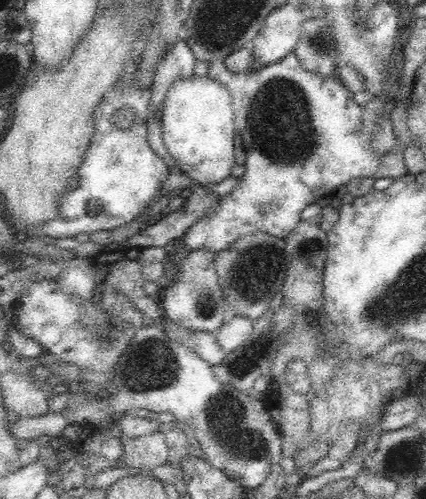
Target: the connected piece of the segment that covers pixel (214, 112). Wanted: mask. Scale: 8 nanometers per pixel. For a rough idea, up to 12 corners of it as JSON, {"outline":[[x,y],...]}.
{"outline":[[195,73],[163,102],[163,148],[192,182],[236,165],[226,86]]}

